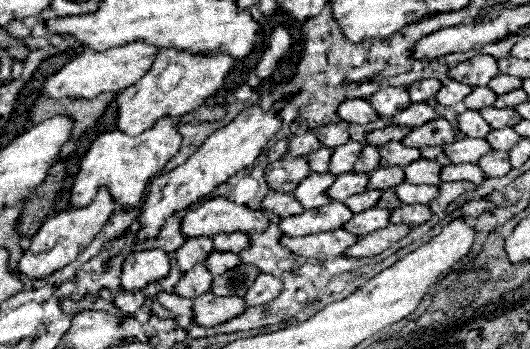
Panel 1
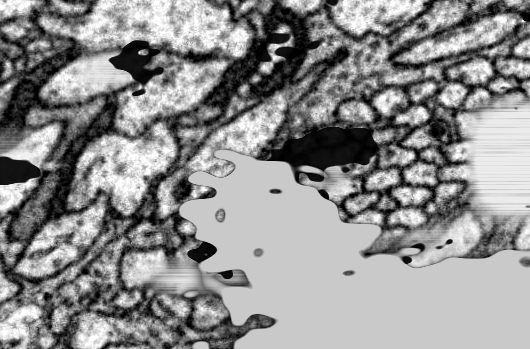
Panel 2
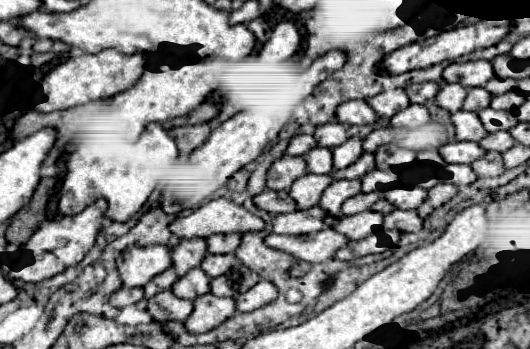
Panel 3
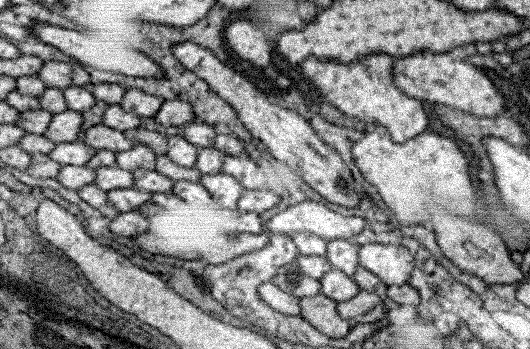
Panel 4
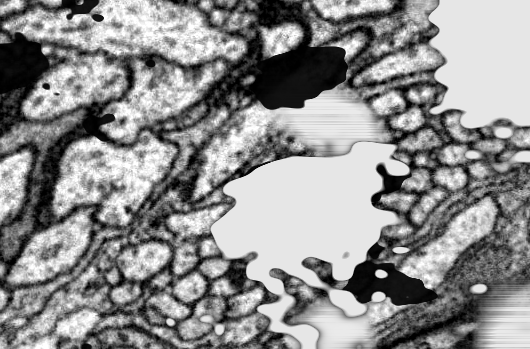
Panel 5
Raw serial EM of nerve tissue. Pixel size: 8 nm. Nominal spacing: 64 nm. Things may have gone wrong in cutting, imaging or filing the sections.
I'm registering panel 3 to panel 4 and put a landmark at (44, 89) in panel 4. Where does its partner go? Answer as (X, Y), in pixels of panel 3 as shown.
(485, 89)

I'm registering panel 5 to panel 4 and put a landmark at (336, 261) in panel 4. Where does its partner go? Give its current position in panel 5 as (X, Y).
(193, 261)

